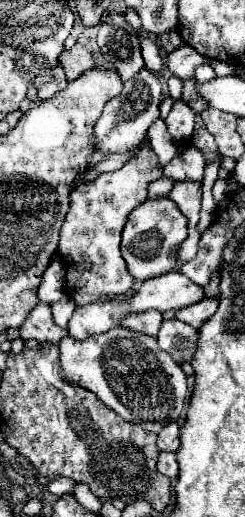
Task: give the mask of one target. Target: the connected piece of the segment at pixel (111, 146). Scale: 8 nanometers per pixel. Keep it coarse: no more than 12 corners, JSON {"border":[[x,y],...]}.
{"border":[[141,69],[95,123],[105,155],[135,149],[159,117],[161,83]]}

